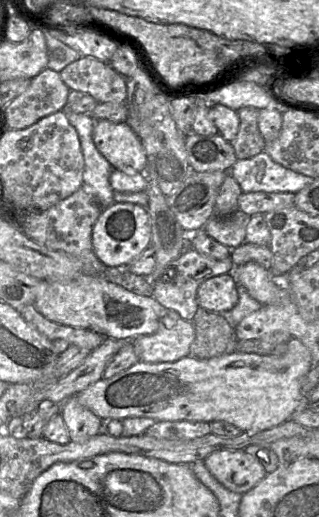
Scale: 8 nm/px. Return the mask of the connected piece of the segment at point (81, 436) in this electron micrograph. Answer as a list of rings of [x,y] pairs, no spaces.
[[[75,396],[62,403],[60,415],[63,417],[71,441],[84,442],[102,433],[104,421],[81,405]]]

